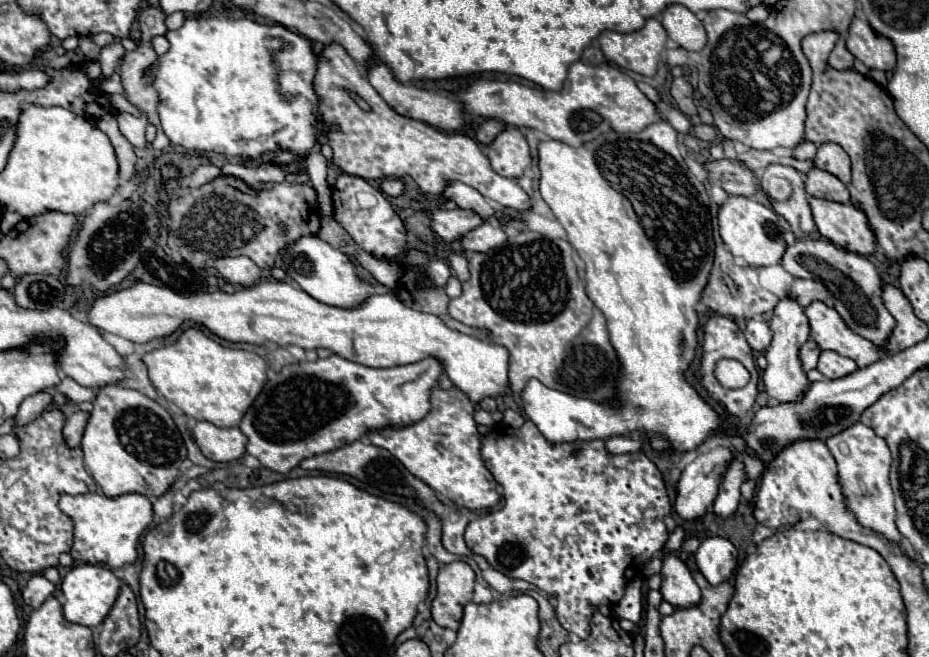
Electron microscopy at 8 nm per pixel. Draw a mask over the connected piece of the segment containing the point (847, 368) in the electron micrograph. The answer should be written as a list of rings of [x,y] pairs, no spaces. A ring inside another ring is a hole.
[[[824,350],[824,352],[820,354],[820,360],[818,360],[818,370],[820,370],[826,378],[830,378],[830,380],[848,376],[848,374],[852,374],[856,368],[858,368],[858,366],[856,366],[854,360],[842,358],[842,356],[838,356],[838,354],[830,352],[830,350]]]

